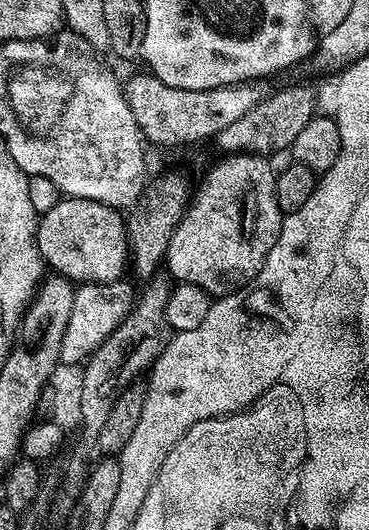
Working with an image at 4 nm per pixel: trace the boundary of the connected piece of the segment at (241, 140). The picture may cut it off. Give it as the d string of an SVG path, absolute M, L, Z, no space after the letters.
M286 86L275 94L267 93L252 112L240 116L229 128L224 128L216 139L217 145L223 146L223 151L234 154L256 154L271 156L281 150L289 151L294 145L297 134L304 129L304 124L319 113L318 94L310 86Z

